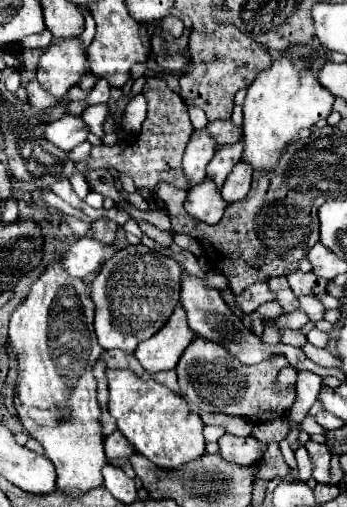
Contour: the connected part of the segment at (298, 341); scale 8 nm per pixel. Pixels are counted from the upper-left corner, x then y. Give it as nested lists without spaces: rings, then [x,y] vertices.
[[[285,329],[283,333],[283,343],[289,343],[289,345],[295,345],[295,347],[303,347],[305,345],[305,335],[301,331],[291,331],[291,329]]]

